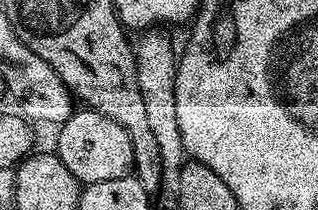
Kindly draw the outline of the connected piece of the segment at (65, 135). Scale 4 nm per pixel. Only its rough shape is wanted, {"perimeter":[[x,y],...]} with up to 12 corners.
{"perimeter":[[72,111],[55,155],[83,186],[132,175],[125,126]]}

